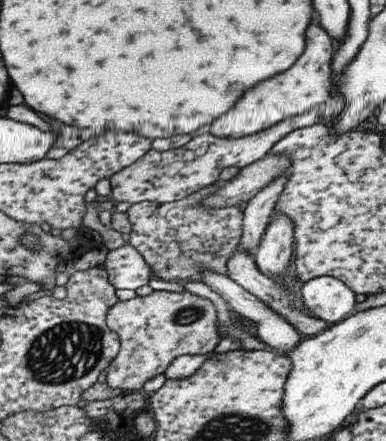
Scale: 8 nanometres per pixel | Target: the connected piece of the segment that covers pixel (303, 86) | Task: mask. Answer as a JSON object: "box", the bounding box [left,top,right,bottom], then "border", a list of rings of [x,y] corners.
{"box":[206,22,331,138],"border":[[[311,22],[305,30],[305,46],[303,52],[291,67],[277,76],[267,78],[265,82],[255,84],[251,90],[243,92],[225,116],[231,116],[227,126],[213,126],[210,124],[206,131],[217,138],[241,138],[265,130],[282,120],[303,114],[328,99],[331,88],[331,38],[326,30]]]}

